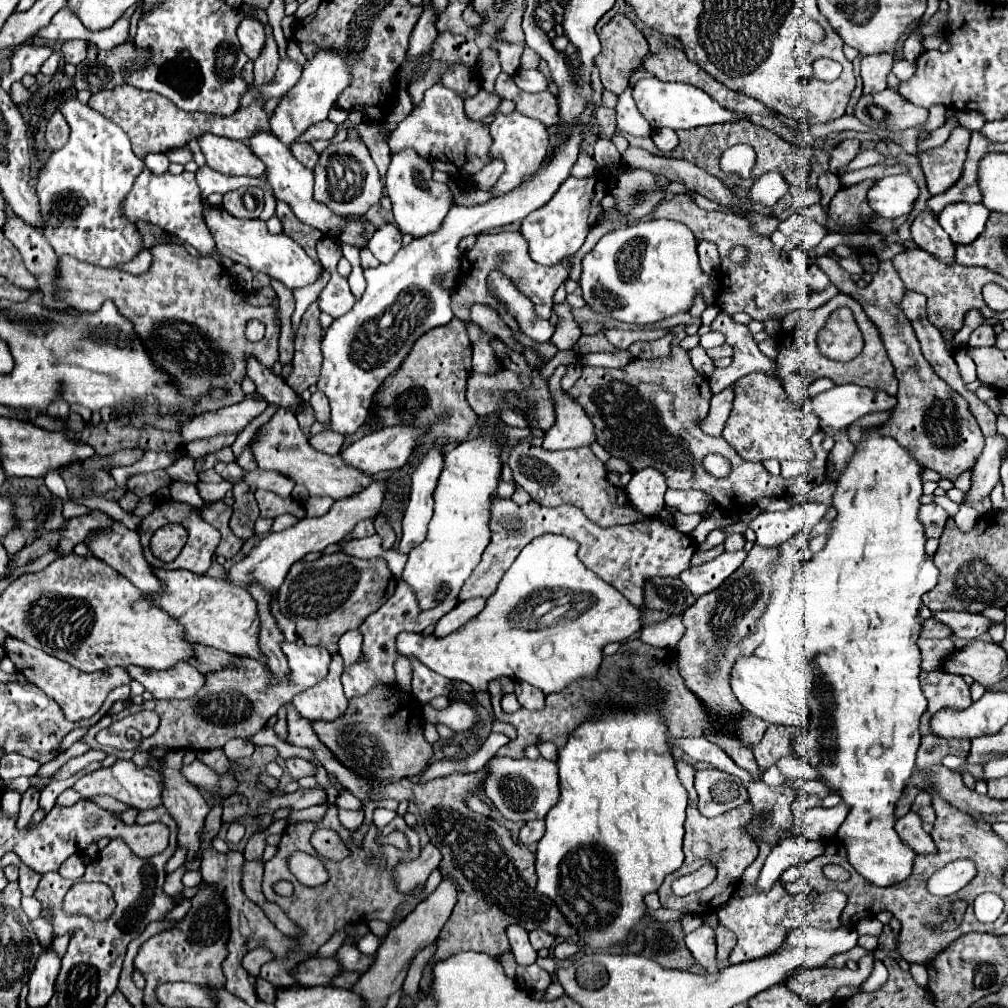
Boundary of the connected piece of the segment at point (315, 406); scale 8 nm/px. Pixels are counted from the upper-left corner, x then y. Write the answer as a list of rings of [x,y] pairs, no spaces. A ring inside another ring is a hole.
[[[319,390],[312,394],[310,405],[314,411],[315,418],[323,426],[328,426],[330,421],[330,406],[327,397]]]

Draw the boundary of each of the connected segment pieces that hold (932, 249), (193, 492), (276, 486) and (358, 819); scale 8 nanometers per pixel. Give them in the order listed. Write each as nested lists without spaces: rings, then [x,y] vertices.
[[[929,210],[921,212],[915,218],[915,222],[911,224],[911,236],[921,250],[933,254],[941,262],[955,262],[955,244],[949,240],[949,236],[945,236],[945,230],[939,226],[937,218]]]
[[[173,482],[171,484],[171,498],[179,500],[179,502],[187,502],[191,506],[205,506],[205,502],[201,500],[197,488],[191,486],[191,484],[181,486],[181,482]]]
[[[237,466],[237,480],[245,478],[245,482],[251,486],[251,488],[271,490],[271,492],[277,492],[279,496],[289,496],[295,482],[281,474],[281,472],[267,472],[267,470],[255,469],[253,472],[239,472],[239,466]]]
[[[339,810],[339,822],[347,828],[347,830],[355,830],[363,824],[363,812],[361,810]]]

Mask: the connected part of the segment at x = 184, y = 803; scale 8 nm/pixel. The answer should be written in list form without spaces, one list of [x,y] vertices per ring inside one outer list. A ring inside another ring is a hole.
[[[171,750],[165,756],[165,768],[161,770],[163,776],[169,776],[169,784],[165,784],[165,796],[163,796],[163,806],[167,808],[167,812],[173,816],[173,820],[177,822],[177,840],[179,846],[187,848],[187,860],[185,860],[185,870],[197,870],[201,866],[199,860],[199,834],[201,834],[201,822],[205,820],[205,816],[209,814],[209,804],[205,802],[203,794],[185,780],[185,776],[179,772],[181,762],[183,762],[185,750]]]

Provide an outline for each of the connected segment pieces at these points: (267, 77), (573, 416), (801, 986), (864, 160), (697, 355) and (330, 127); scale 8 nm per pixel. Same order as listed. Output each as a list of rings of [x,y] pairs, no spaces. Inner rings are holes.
[[[269,24],[265,26],[265,32],[267,32],[265,52],[261,52],[261,56],[255,60],[255,82],[253,84],[257,84],[257,86],[269,84],[273,80],[275,68],[277,68],[277,60],[279,60],[277,44],[273,40],[273,32],[271,32],[271,26]]]
[[[557,366],[555,374],[549,378],[549,388],[557,404],[557,422],[551,430],[547,430],[543,438],[545,450],[567,450],[567,448],[577,448],[577,446],[587,446],[595,440],[593,424],[589,416],[585,416],[579,404],[569,400],[559,386],[559,380],[565,374],[565,370],[567,366]]]
[[[866,956],[859,961],[856,970],[843,968],[817,968],[813,970],[805,970],[799,973],[797,978],[789,980],[787,986],[799,996],[803,998],[803,1002],[807,1006],[819,1006],[827,1000],[833,998],[835,990],[841,986],[861,986],[863,982],[870,976],[874,966],[874,958]]]
[[[877,150],[861,152],[861,154],[847,166],[847,170],[841,170],[841,172],[839,172],[839,176],[843,176],[843,174],[849,172],[849,170],[859,170],[859,168],[865,168],[865,166],[871,166],[871,164],[881,164],[881,162],[885,162],[885,156],[883,156],[881,152],[877,152]]]
[[[697,346],[697,348],[689,350],[689,360],[691,360],[693,368],[701,372],[701,376],[705,376],[705,378],[711,378],[711,374],[713,374],[713,370],[715,370],[715,368],[713,368],[713,362],[711,362],[711,358],[705,354],[705,350],[703,350],[701,346]]]
[[[323,120],[321,124],[315,124],[313,128],[307,128],[307,132],[303,132],[301,138],[297,138],[297,142],[313,142],[313,140],[333,140],[335,138],[335,124],[329,120]]]

